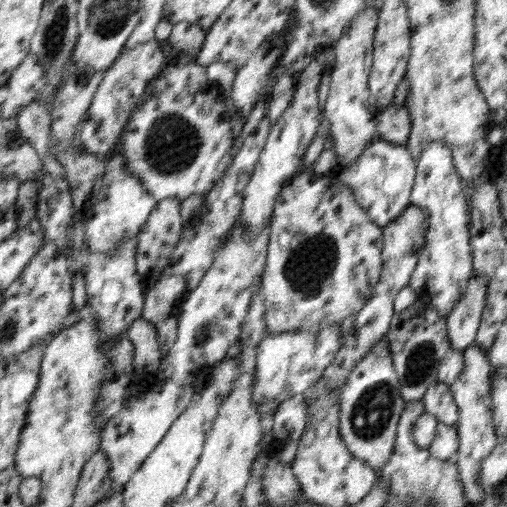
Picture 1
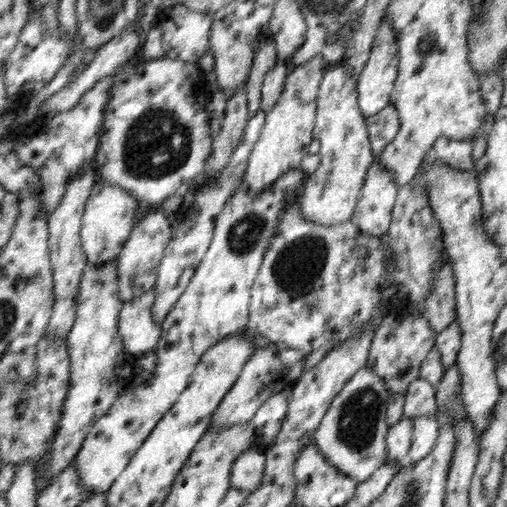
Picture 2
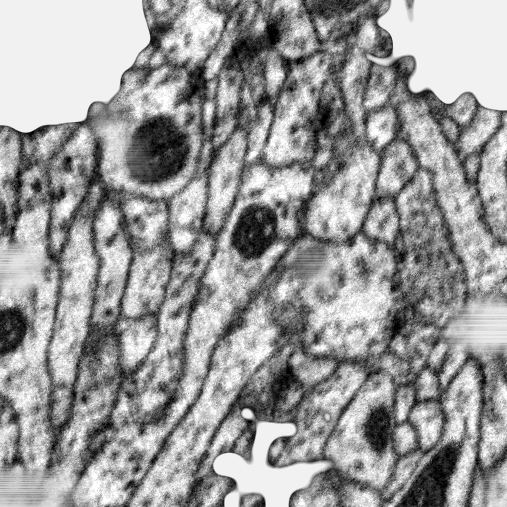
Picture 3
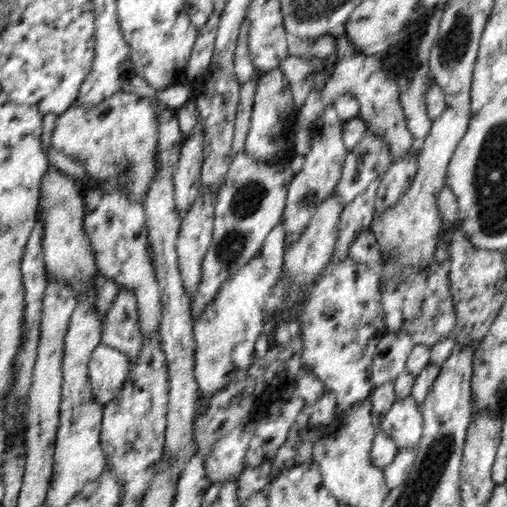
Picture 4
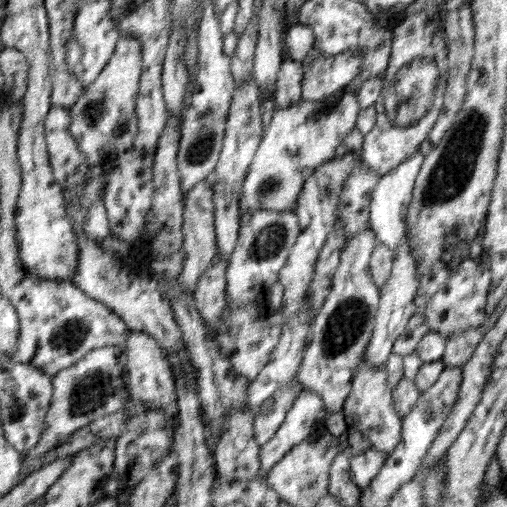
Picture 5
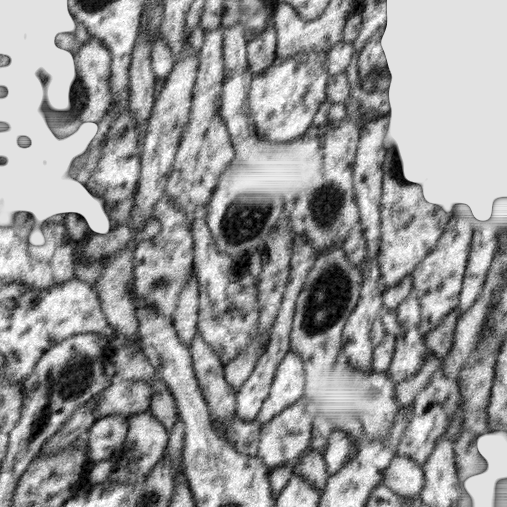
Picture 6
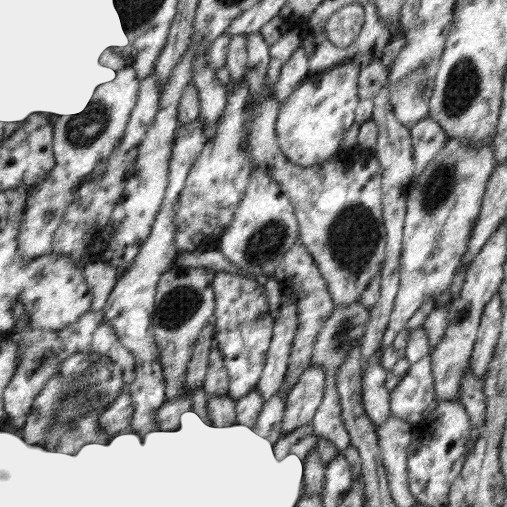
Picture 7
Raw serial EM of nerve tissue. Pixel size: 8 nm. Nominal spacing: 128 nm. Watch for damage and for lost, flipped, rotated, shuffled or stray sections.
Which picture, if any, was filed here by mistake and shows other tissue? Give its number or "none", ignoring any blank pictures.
none

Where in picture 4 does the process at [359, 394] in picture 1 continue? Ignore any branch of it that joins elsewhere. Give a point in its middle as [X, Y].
[346, 454]

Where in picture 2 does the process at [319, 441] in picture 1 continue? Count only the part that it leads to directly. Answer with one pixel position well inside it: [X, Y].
[318, 487]

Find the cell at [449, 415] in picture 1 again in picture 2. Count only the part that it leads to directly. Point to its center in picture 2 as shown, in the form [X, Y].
[420, 400]

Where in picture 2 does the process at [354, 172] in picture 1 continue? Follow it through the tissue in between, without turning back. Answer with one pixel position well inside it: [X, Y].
[374, 214]

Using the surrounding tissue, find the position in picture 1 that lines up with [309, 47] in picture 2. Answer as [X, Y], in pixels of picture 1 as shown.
[314, 47]

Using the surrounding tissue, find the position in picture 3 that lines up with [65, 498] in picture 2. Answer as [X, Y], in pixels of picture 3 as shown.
[81, 504]

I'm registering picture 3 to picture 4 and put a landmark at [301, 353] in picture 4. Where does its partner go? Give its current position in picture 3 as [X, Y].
[319, 341]

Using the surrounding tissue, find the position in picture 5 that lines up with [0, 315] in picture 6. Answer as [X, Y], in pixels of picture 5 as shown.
[17, 330]

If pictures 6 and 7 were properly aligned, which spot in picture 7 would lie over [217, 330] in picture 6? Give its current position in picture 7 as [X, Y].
[233, 355]

